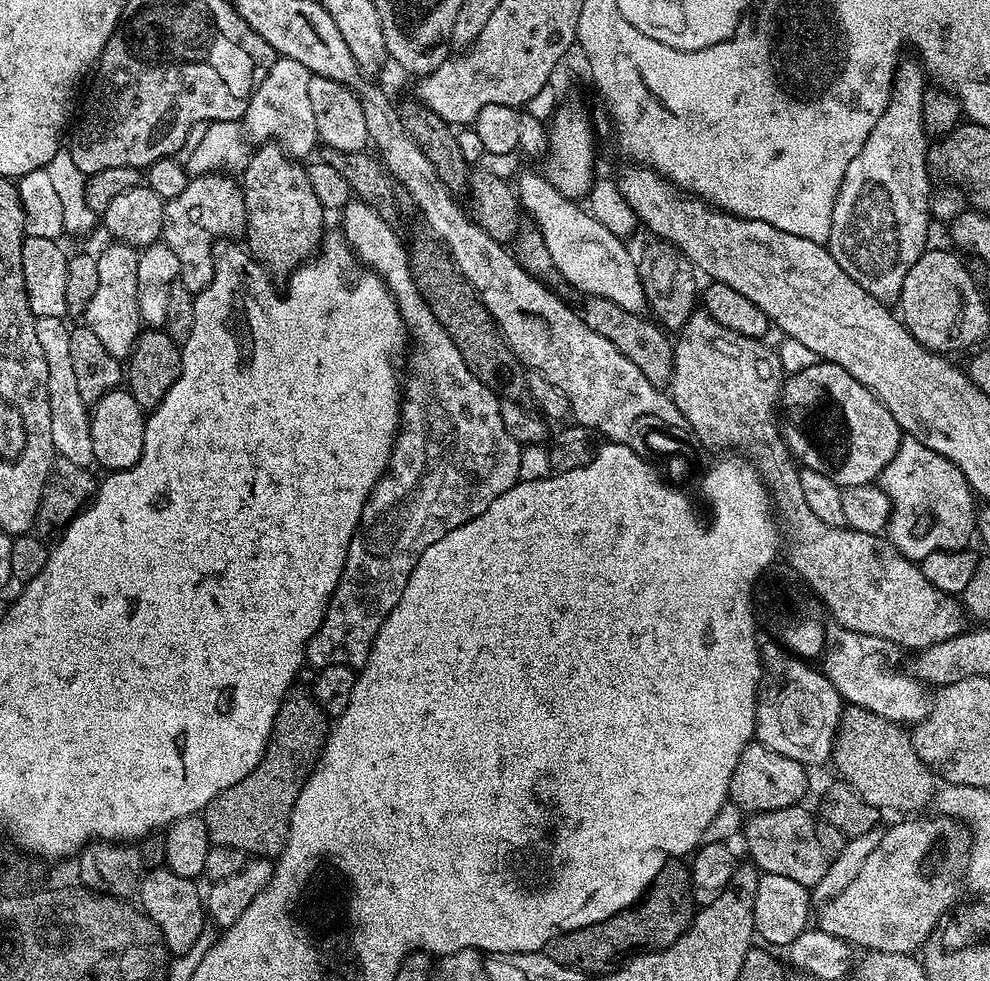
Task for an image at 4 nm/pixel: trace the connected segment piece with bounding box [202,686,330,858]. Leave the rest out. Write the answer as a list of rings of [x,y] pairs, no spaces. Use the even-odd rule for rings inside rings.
[[[293,686],[284,695],[258,766],[242,782],[226,786],[204,807],[202,815],[212,844],[237,848],[256,858],[279,857],[290,830],[294,802],[315,768],[330,731],[330,718],[322,706],[307,687],[300,687]]]

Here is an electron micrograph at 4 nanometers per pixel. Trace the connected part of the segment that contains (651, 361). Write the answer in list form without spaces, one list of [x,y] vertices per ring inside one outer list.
[[[588,296],[585,301],[582,315],[586,326],[590,326],[594,334],[602,334],[606,342],[614,342],[614,346],[618,346],[618,350],[626,354],[626,358],[630,358],[630,362],[634,362],[634,366],[638,366],[638,370],[646,374],[646,378],[650,378],[654,387],[661,390],[667,389],[672,382],[672,367],[674,366],[672,357],[674,344],[669,333],[651,319],[643,320],[645,317],[641,313],[622,310],[622,306],[606,298]]]

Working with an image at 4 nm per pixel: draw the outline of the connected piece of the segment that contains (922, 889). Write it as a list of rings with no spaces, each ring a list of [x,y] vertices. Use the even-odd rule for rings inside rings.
[[[936,814],[933,817],[933,820],[904,818],[901,824],[887,829],[877,849],[871,851],[863,863],[858,878],[832,901],[819,905],[818,927],[826,934],[834,934],[834,938],[842,938],[857,949],[864,948],[868,952],[912,954],[923,949],[929,934],[949,915],[950,910],[957,907],[961,899],[960,884],[962,888],[968,870],[968,853],[973,845],[972,829],[968,825],[952,816]]]

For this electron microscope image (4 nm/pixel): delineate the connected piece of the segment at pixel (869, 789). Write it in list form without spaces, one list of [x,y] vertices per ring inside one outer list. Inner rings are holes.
[[[861,703],[847,705],[840,715],[831,761],[840,771],[843,783],[849,784],[870,806],[885,813],[916,814],[919,808],[933,803],[938,780],[926,762],[918,758],[911,735],[901,725],[866,710]]]

